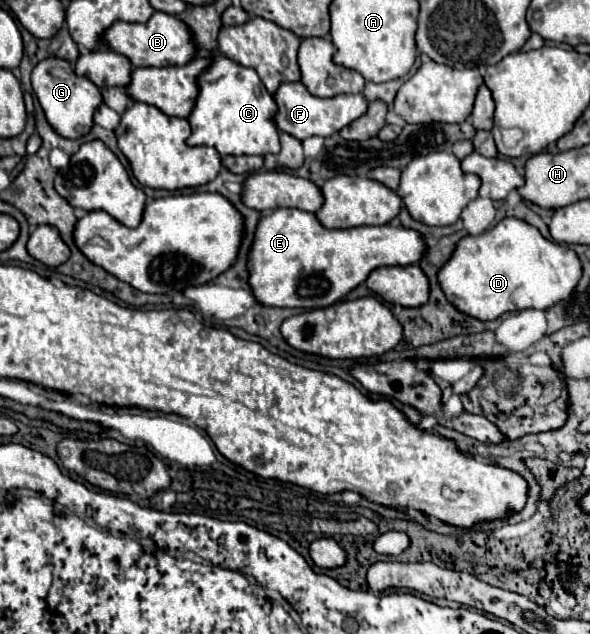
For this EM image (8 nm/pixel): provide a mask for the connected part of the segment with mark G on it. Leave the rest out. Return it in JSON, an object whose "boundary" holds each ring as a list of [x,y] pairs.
{"boundary":[[[47,58],[39,62],[31,74],[31,82],[37,94],[37,100],[47,116],[47,122],[51,124],[51,128],[55,128],[55,132],[59,132],[59,136],[81,138],[89,134],[93,126],[93,114],[103,102],[101,92],[93,82],[89,82],[87,78],[75,76],[75,72],[67,66],[67,62],[57,58]]]}

